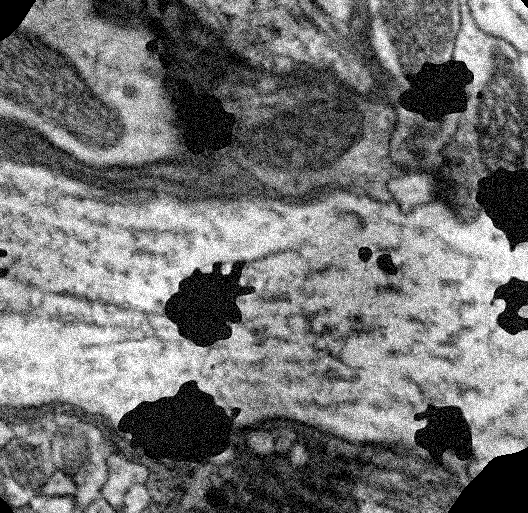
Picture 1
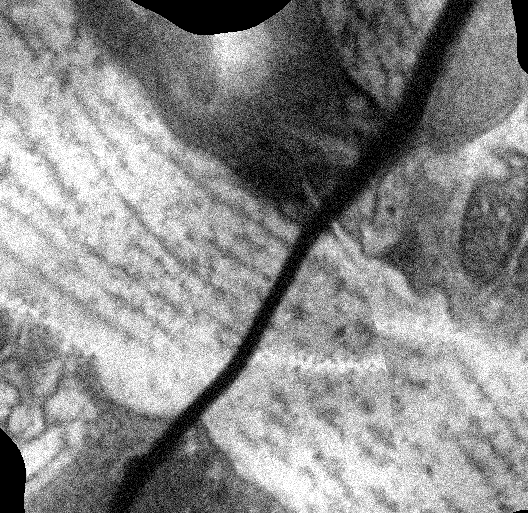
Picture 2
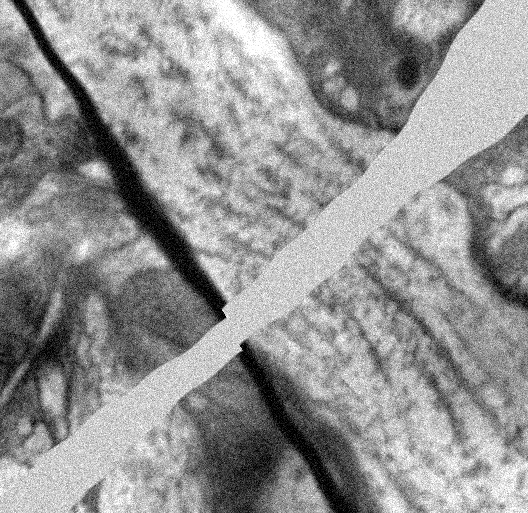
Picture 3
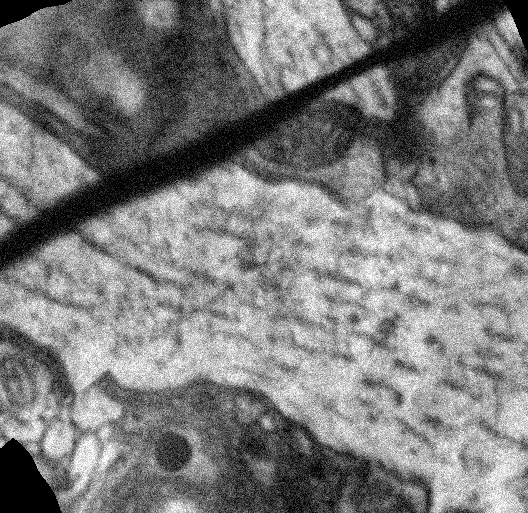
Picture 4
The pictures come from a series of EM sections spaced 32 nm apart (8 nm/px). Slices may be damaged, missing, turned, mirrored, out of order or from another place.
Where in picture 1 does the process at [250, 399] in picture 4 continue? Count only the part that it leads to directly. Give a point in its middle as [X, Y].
[284, 438]

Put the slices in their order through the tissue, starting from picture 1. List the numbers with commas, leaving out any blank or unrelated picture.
1, 3, 2, 4

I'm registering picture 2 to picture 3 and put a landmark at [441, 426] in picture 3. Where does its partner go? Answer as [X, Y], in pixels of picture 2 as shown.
[68, 173]

